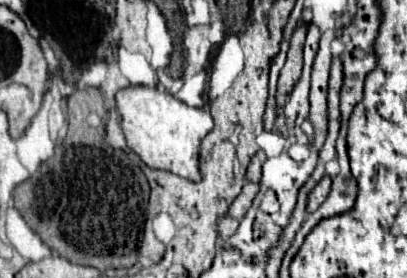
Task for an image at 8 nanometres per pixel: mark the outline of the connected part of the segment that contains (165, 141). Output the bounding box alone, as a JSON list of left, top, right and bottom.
[116,86,214,182]

